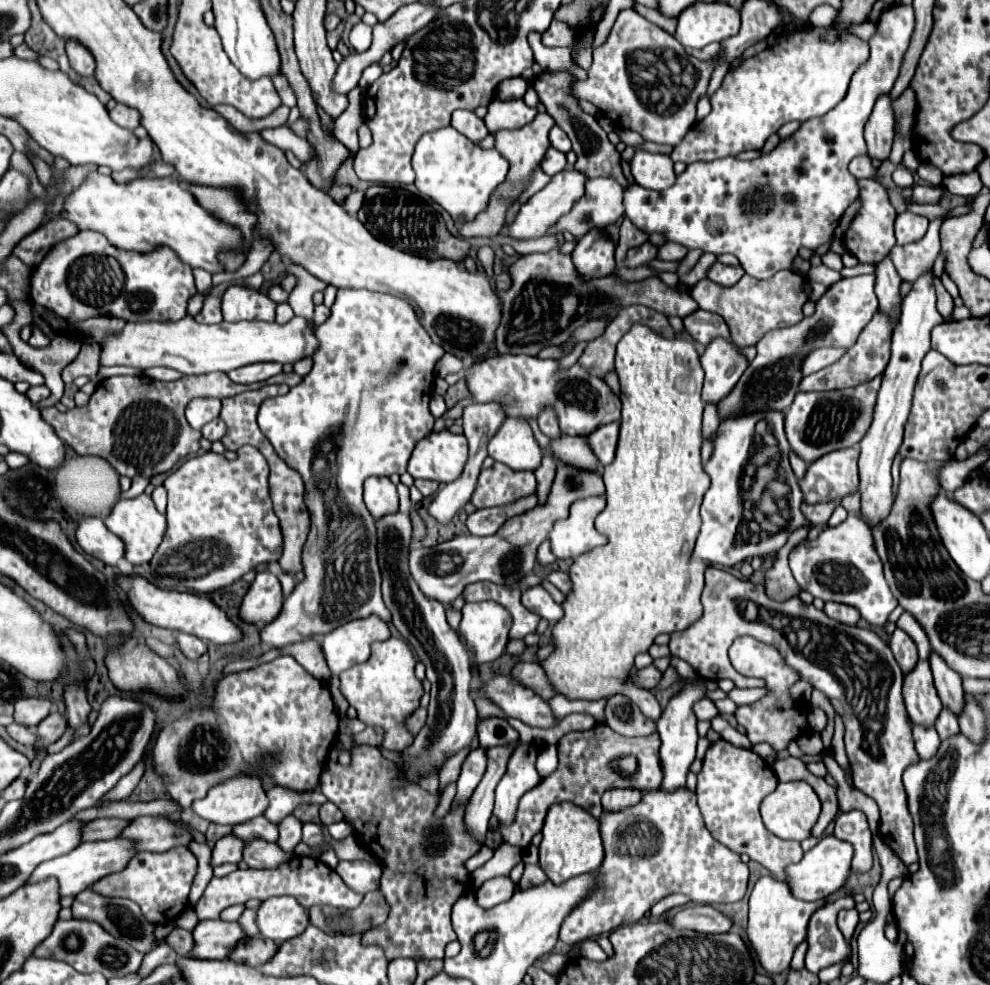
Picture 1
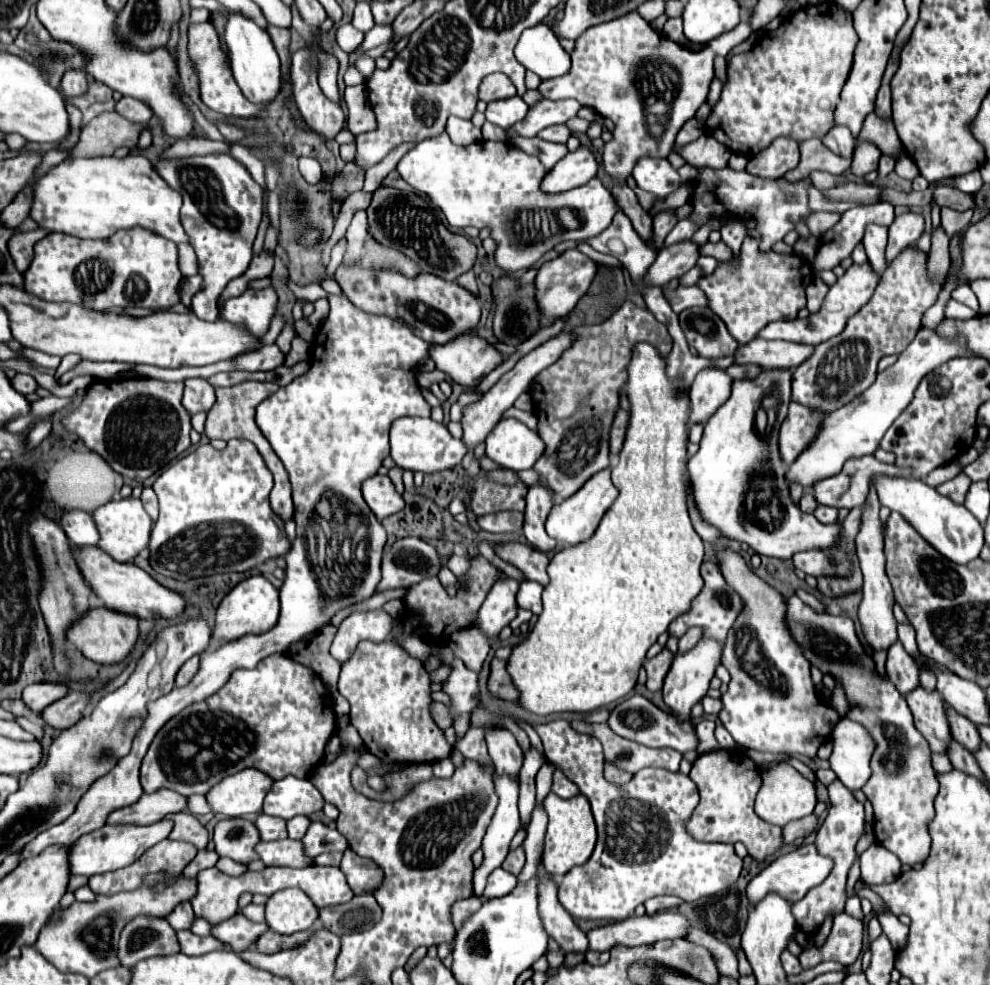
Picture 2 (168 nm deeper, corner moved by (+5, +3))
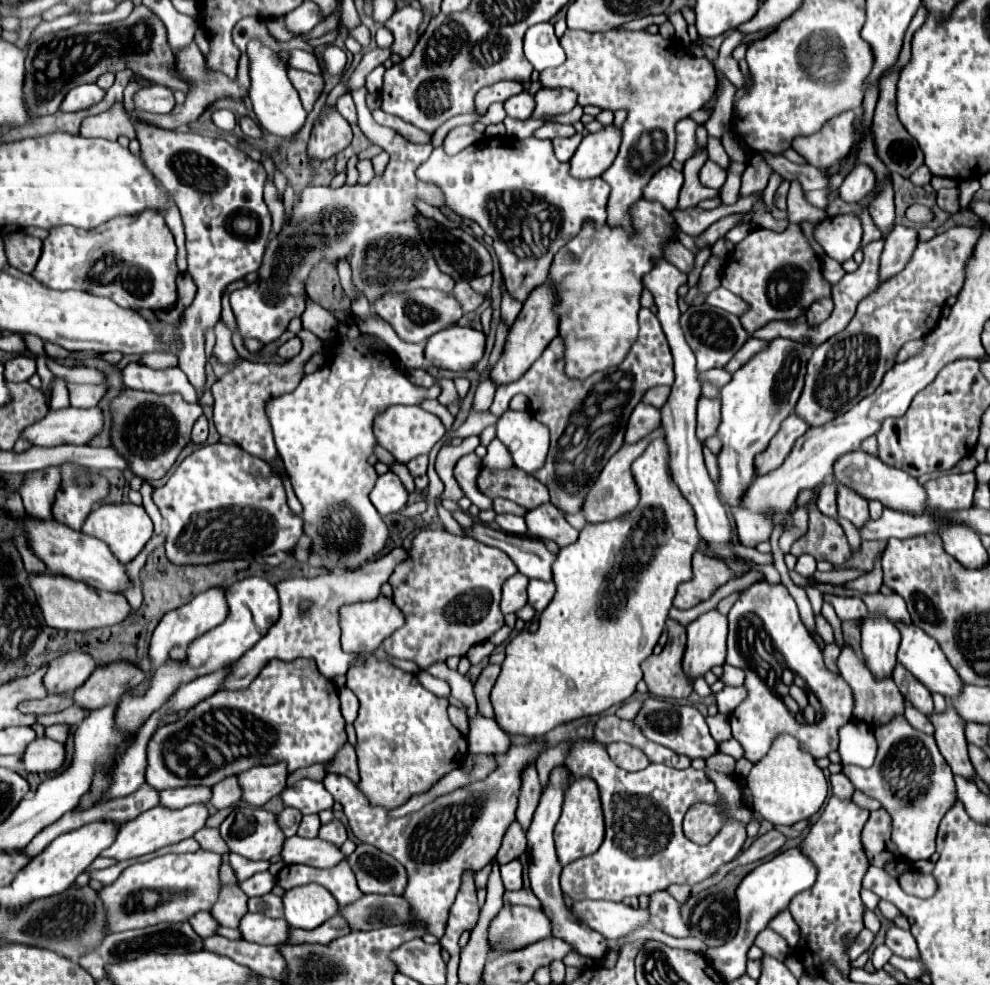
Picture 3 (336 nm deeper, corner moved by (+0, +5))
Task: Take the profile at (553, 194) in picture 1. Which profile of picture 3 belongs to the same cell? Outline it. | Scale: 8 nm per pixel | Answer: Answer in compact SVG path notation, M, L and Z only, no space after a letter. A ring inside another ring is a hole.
M606 126L596 134L586 134L570 160L570 174L578 180L602 176L614 162L620 146L620 130Z

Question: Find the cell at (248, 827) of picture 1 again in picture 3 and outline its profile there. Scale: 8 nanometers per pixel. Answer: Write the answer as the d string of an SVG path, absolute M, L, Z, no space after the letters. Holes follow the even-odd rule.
M286 808L276 816L276 822L280 826L280 830L284 832L284 836L294 836L298 830L298 824L302 820L302 814L294 808Z

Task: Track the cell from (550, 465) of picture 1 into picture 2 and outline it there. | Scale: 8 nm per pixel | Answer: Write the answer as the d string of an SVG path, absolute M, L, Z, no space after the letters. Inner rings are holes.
M545 486L529 488L523 534L525 534L527 542L541 552L549 552L557 546L555 540L545 532L545 520L547 520L547 514L549 514L551 506L553 506L551 494Z

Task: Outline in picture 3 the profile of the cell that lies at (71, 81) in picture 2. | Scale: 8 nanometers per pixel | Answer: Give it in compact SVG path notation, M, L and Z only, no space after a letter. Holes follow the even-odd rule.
M96 84L76 86L76 88L72 88L72 90L66 94L60 110L62 110L62 112L76 112L76 110L90 108L90 106L98 104L98 102L104 98L104 94L106 94L106 92L104 92L102 88L98 88Z

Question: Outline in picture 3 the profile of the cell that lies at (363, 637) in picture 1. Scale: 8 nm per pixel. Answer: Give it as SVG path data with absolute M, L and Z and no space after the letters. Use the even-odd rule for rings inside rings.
M384 596L372 602L356 602L340 608L340 628L342 628L342 650L344 652L372 652L376 650L384 638L396 632L404 624L402 612L396 604Z

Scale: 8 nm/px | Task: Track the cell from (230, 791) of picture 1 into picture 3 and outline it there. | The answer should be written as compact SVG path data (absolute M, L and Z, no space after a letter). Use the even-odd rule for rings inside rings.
M284 764L272 766L256 766L248 772L240 772L240 790L242 802L250 806L264 806L270 798L278 796L286 788L286 768Z

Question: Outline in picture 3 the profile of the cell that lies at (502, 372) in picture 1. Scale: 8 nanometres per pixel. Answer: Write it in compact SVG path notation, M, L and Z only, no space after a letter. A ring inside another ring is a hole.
M450 326L428 338L424 356L426 360L444 370L466 372L474 368L486 348L486 336L474 328Z

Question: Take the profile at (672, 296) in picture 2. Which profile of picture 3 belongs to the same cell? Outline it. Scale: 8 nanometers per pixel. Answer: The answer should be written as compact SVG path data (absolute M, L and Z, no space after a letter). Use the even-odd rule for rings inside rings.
M726 288L712 290L710 294L706 294L704 302L710 304L710 306L716 306L716 308L722 308L726 312L732 312L736 316L740 316L746 310L746 304L738 296L734 296L732 292L728 292Z

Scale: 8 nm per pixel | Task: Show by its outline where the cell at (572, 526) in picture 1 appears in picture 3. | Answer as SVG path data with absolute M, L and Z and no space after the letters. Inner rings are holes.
M662 428L654 430L650 436L646 436L644 440L636 442L636 444L624 444L610 460L608 464L604 466L604 470L600 472L598 480L594 482L594 486L590 488L588 496L584 498L584 504L582 504L582 514L586 518L588 524L598 524L598 522L606 522L606 520L614 520L614 518L620 518L624 514L628 514L636 504L638 504L638 490L636 490L636 484L634 484L634 478L630 474L630 464L646 450L648 442L656 436L662 436Z

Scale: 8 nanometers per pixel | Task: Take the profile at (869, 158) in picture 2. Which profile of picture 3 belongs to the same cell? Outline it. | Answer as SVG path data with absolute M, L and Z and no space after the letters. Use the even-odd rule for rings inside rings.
M858 164L842 182L840 198L844 202L860 202L876 184L874 172L866 164Z

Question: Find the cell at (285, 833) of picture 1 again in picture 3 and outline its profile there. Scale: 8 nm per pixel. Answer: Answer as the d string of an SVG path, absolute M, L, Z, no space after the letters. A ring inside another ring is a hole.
M318 814L304 816L302 822L300 822L300 828L298 828L298 836L302 836L302 838L316 838L318 836L318 828L320 828Z

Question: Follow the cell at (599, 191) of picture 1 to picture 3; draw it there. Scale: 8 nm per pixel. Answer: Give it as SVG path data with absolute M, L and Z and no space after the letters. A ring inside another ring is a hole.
M482 138L480 142L464 148L462 152L448 156L442 146L436 146L430 158L420 164L416 170L420 180L436 184L444 194L444 204L460 218L474 220L488 236L494 238L494 250L498 256L500 272L504 276L506 290L518 298L526 300L526 296L548 278L548 270L554 254L566 244L562 240L574 238L586 222L594 222L596 226L606 224L606 204L610 196L610 186L602 178L592 180L576 180L568 174L568 164L556 160L552 142L538 138ZM526 230L532 234L530 240L524 240Z

